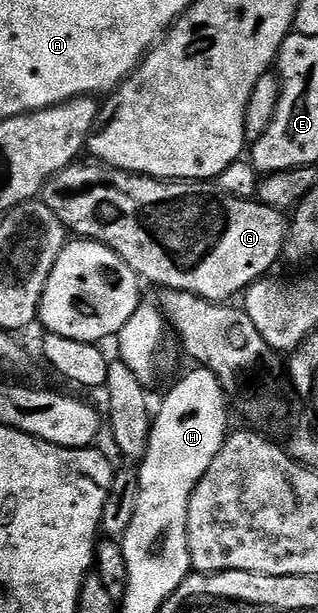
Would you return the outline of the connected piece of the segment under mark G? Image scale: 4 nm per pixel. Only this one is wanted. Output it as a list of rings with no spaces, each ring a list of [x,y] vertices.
[[[77,159],[72,165],[66,166],[62,171],[55,173],[46,184],[42,200],[58,219],[62,219],[64,228],[69,234],[86,241],[97,241],[100,245],[110,247],[125,263],[128,264],[141,282],[152,285],[160,285],[164,289],[176,289],[179,293],[193,293],[207,301],[231,302],[239,298],[244,290],[262,277],[269,276],[276,265],[276,260],[284,257],[284,244],[288,238],[289,218],[283,212],[269,205],[264,205],[258,199],[246,199],[232,197],[219,184],[211,181],[161,181],[159,177],[146,177],[134,173],[123,173],[121,169],[115,169],[95,159]]]

